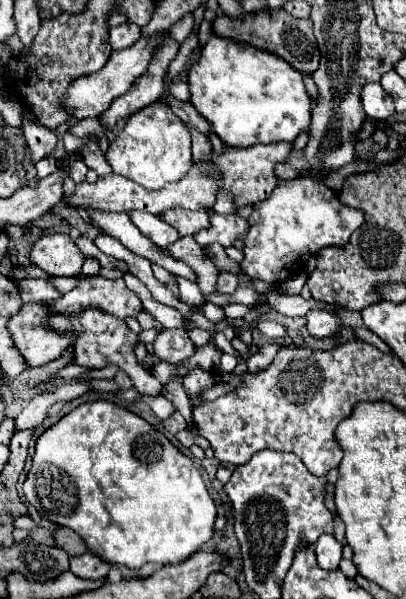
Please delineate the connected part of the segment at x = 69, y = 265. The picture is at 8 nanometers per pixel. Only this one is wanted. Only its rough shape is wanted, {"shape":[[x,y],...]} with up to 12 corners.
{"shape":[[67,233],[35,241],[29,259],[53,277],[77,277],[85,255]]}

